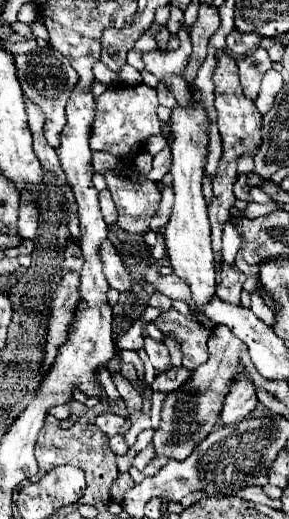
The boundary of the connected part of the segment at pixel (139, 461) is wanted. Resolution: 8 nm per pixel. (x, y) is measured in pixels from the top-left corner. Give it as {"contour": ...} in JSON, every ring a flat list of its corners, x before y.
{"contour":[[152,444,147,446,143,451,138,453,134,458,134,466,138,470,143,470,154,458,155,449]]}

